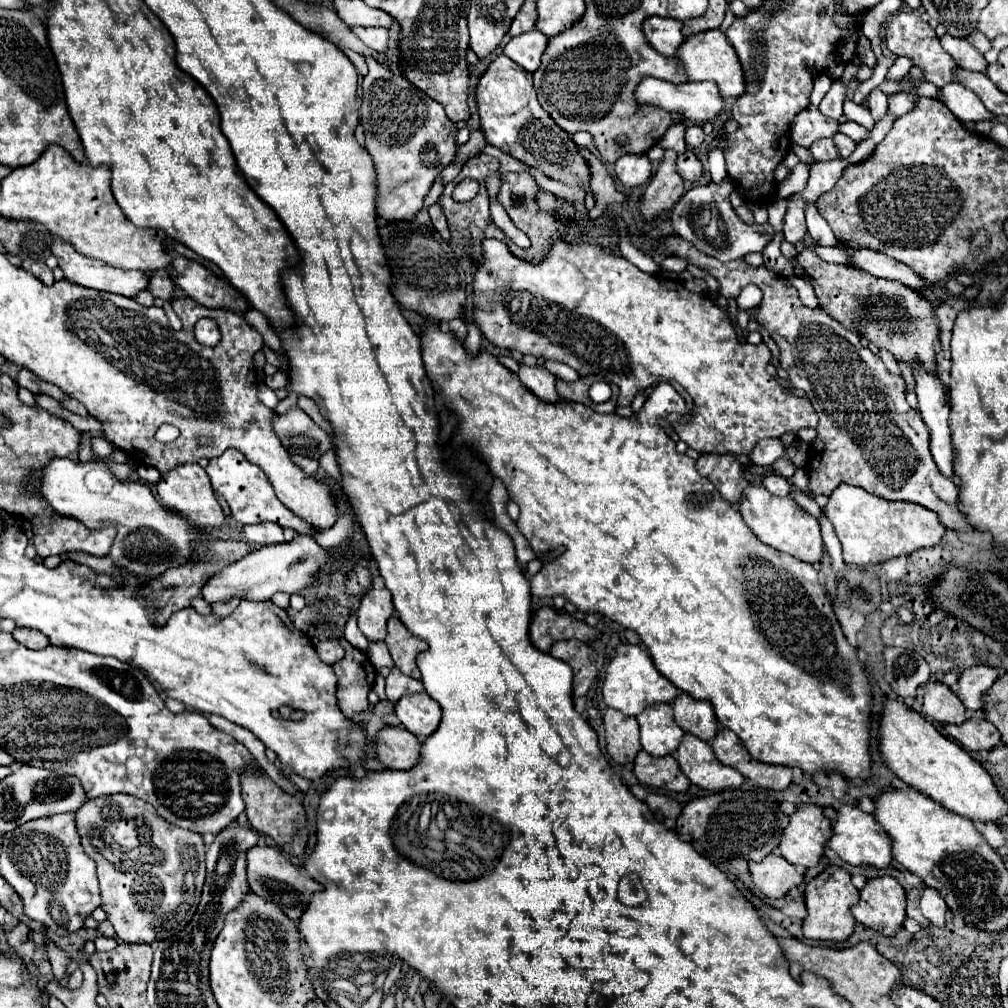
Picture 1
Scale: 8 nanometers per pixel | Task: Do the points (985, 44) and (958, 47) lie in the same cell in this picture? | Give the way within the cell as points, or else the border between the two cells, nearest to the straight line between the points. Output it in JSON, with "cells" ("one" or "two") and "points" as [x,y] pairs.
{"cells":"two","points":[[966,39],[970,44],[972,44],[972,46],[975,46],[984,55]]}

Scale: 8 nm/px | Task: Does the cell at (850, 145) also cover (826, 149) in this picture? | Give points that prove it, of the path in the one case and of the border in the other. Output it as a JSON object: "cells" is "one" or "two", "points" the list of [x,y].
{"cells":"two","points":[[832,137],[836,144],[836,147],[838,148],[838,151],[840,152],[840,159]]}

